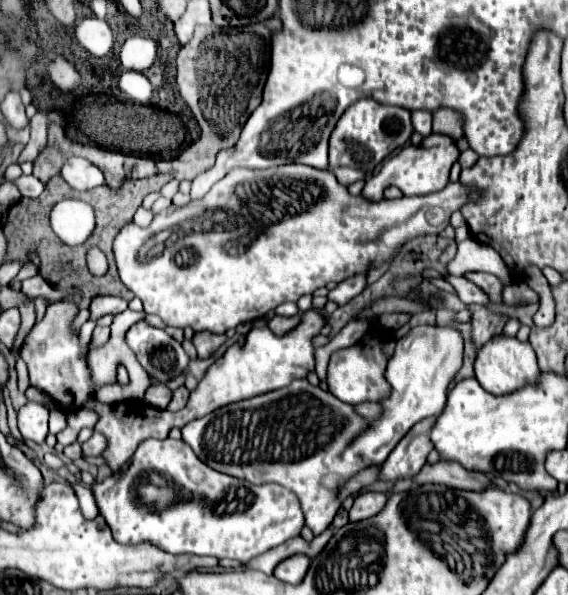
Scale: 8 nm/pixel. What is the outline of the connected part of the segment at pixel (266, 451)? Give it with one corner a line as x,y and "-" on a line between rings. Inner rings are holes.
304,378
304,380
292,380
292,384
286,388
218,408
216,412
210,412
186,424
182,428
182,438
186,444
190,444
190,448
204,464
208,464
218,472
236,476
250,484
276,482
292,490
300,500
305,524
308,524
310,530
318,536
332,524
332,518
340,508
340,500
336,500
338,488
344,486
344,480
348,480
348,476
356,476
358,470
367,467
359,456
352,458
352,461
344,460
342,456
344,448
348,448
348,440
352,440
352,436
356,436
356,432
364,428
364,420
366,418
356,416
352,404
340,402
328,390
312,386

